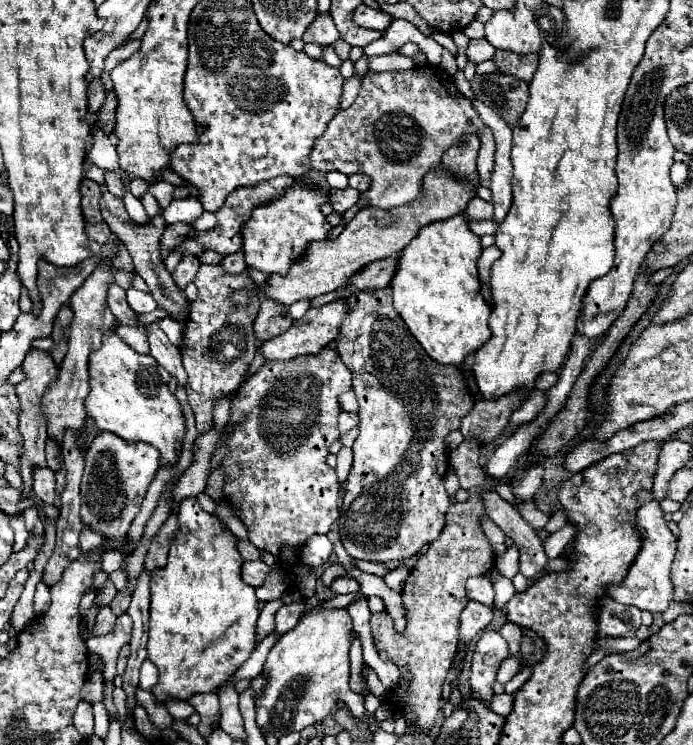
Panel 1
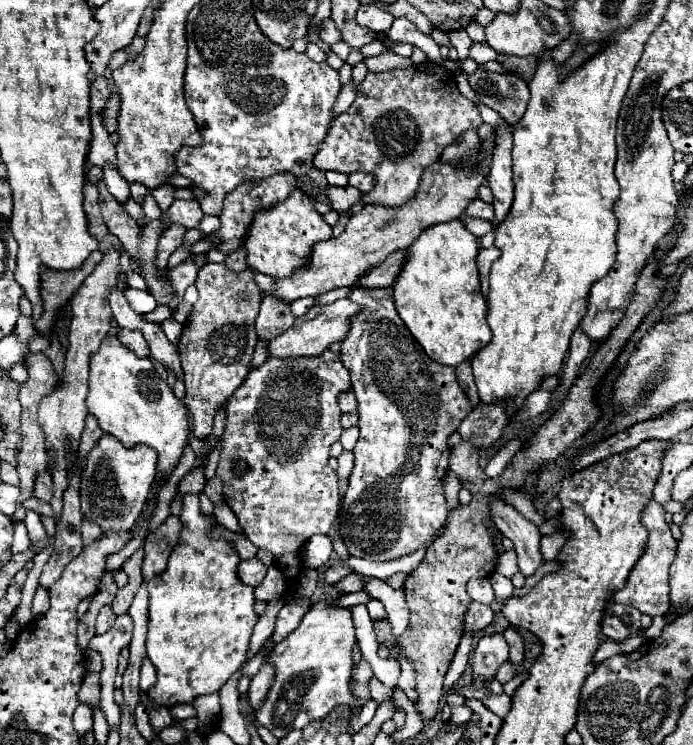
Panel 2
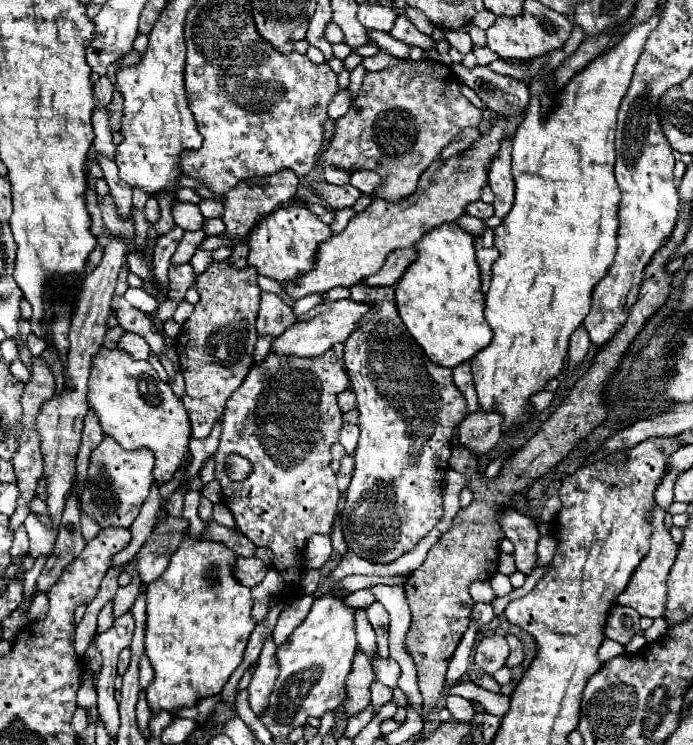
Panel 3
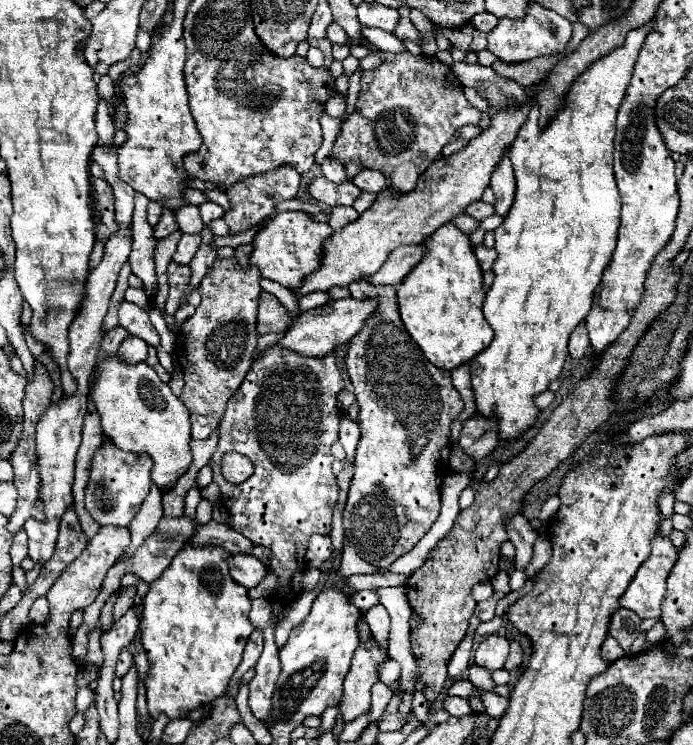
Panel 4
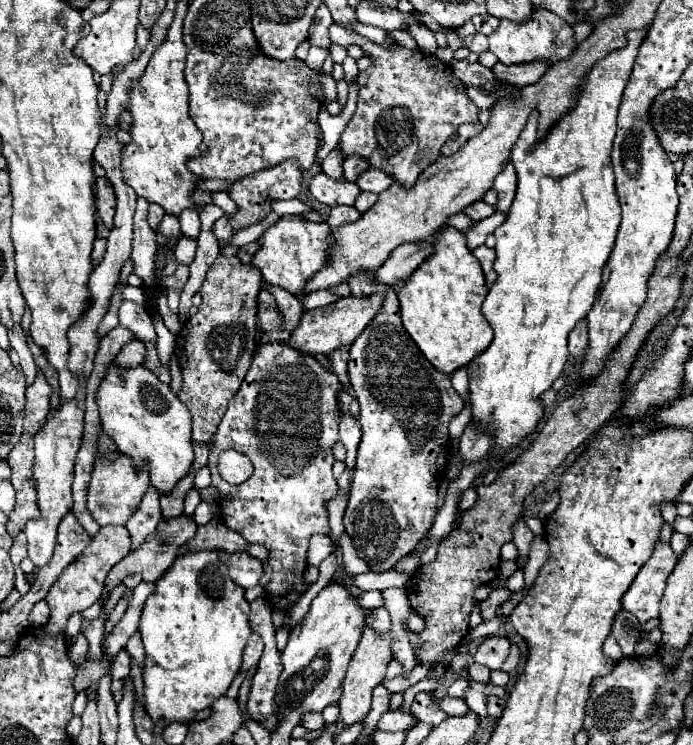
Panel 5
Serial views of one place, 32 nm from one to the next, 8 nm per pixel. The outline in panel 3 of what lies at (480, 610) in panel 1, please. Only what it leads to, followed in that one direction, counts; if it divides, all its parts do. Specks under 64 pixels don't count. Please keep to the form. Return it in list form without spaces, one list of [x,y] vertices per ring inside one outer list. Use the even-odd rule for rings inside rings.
[[[474,604],[472,606],[472,614],[470,614],[470,620],[474,620],[480,628],[490,624],[494,618],[494,612],[492,612],[492,606],[490,604]]]

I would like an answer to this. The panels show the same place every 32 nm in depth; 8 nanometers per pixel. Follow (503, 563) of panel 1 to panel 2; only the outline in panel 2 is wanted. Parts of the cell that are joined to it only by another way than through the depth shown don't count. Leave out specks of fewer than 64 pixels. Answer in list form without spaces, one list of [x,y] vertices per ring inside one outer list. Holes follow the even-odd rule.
[[[514,549],[505,551],[503,554],[499,554],[497,558],[496,570],[498,573],[507,578],[511,578],[516,572],[519,571],[517,565],[517,555]]]

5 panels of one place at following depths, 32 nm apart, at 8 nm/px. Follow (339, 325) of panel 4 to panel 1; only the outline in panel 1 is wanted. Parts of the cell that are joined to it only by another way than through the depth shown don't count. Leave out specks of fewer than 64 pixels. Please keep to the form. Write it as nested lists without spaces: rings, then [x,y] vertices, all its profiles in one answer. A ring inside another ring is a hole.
[[[334,300],[334,302],[326,304],[326,306],[310,308],[306,312],[306,316],[296,320],[284,334],[260,344],[260,354],[262,354],[264,362],[292,360],[292,358],[302,356],[302,354],[318,354],[324,346],[328,346],[338,336],[340,320],[344,318],[344,312],[348,312],[348,302],[346,300]]]

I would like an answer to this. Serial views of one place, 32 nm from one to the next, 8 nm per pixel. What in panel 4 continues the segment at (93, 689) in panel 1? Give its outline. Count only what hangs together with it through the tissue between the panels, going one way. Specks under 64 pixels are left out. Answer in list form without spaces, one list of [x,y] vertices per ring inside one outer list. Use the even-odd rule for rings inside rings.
[[[88,686],[77,690],[77,696],[75,699],[76,712],[84,712],[91,704],[95,702],[94,691]]]

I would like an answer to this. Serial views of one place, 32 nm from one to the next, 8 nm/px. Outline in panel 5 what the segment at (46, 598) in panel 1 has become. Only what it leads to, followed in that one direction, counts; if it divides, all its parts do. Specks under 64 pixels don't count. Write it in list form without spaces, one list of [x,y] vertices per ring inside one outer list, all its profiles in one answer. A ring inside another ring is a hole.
[[[40,600],[30,610],[30,624],[32,626],[44,626],[46,622],[48,622],[48,604],[46,604],[46,600]]]

